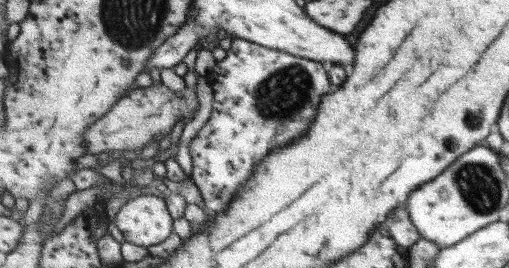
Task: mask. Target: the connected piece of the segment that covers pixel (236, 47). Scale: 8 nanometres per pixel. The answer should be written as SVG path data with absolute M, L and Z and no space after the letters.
M243 38L231 42L227 58L217 63L206 77L213 90L212 112L188 146L193 161L192 181L197 185L206 208L216 213L229 211L232 202L240 195L241 187L251 179L255 167L273 149L287 147L295 139L307 137L311 123L319 113L321 97L329 95L333 87L330 75L317 61L269 49Z

